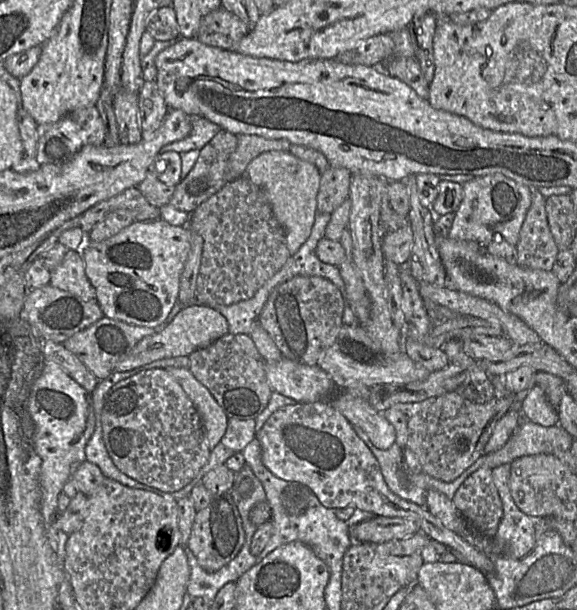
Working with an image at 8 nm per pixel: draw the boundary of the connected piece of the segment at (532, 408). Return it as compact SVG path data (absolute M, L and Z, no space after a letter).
M537 384L519 397L519 410L527 421L547 427L559 425L555 408Z

